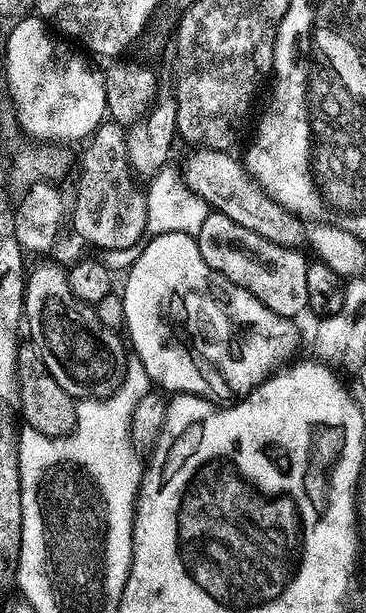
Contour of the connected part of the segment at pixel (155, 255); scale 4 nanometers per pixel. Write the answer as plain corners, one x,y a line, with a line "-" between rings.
183,233
157,234
135,255
135,262
121,288
125,307
125,337
127,333
129,349
135,352
132,353
134,360
145,367
145,375
151,380
152,386
160,390
168,389
171,395
192,393
195,397
210,398
212,365
219,372
220,379
233,392
239,393
235,395
246,395
266,381
283,363
281,361
298,347
296,322
269,311
269,307
249,295
245,287
237,287
225,279
225,275
210,269
205,259
201,259
199,243
194,236

